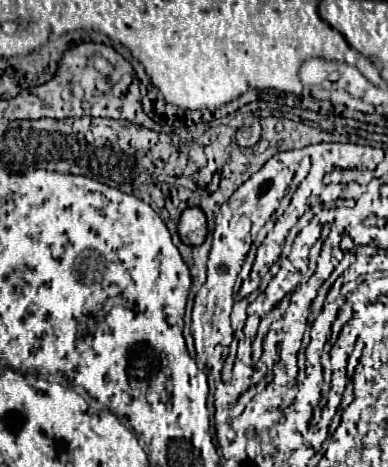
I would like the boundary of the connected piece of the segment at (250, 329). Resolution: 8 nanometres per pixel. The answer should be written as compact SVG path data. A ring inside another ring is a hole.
M248 313L245 326L243 328L243 334L246 338L254 339L257 329L260 323L261 317L256 313Z

